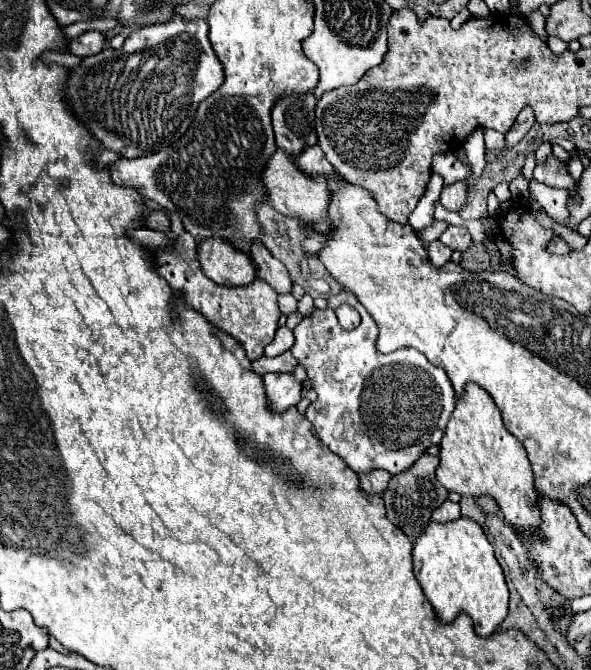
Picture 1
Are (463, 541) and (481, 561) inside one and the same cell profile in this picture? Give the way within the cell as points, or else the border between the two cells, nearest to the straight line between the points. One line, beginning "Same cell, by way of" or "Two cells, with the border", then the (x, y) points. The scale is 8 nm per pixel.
Same cell, by way of (471, 552)

